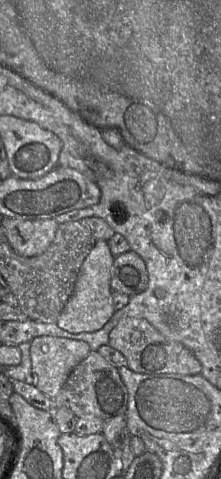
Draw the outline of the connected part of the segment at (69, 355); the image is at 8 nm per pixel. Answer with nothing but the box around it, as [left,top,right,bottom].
[30,336,91,399]

